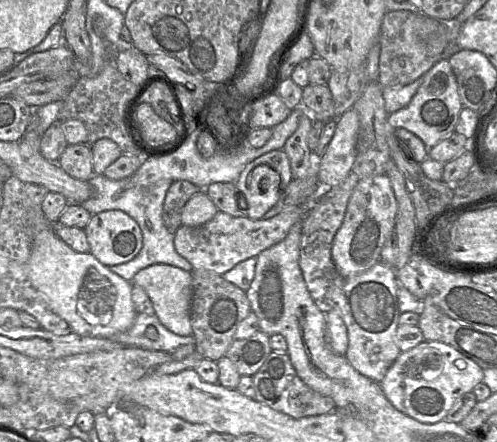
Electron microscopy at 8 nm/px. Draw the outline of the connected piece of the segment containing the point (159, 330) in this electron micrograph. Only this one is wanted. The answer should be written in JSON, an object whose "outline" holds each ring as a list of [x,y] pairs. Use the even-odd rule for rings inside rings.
{"outline":[[[138,313],[133,325],[110,338],[127,347],[172,353],[176,348],[196,344],[193,335],[179,336],[168,330],[154,315]]]}

